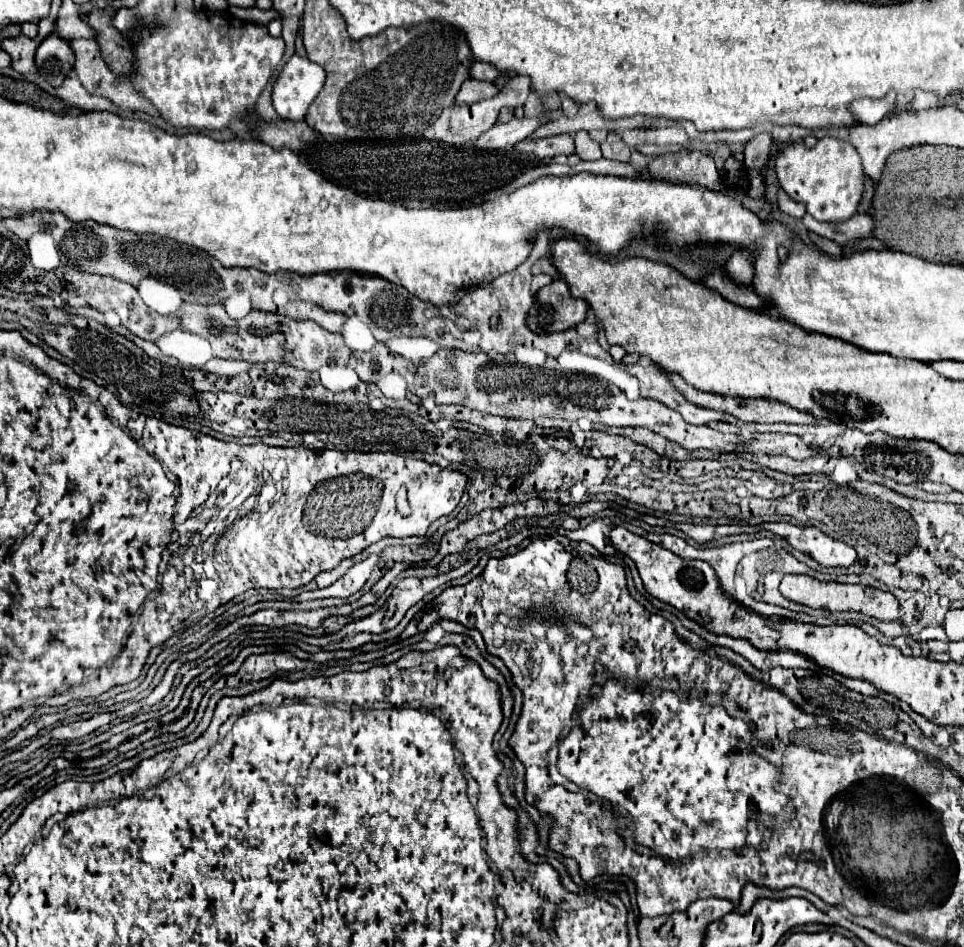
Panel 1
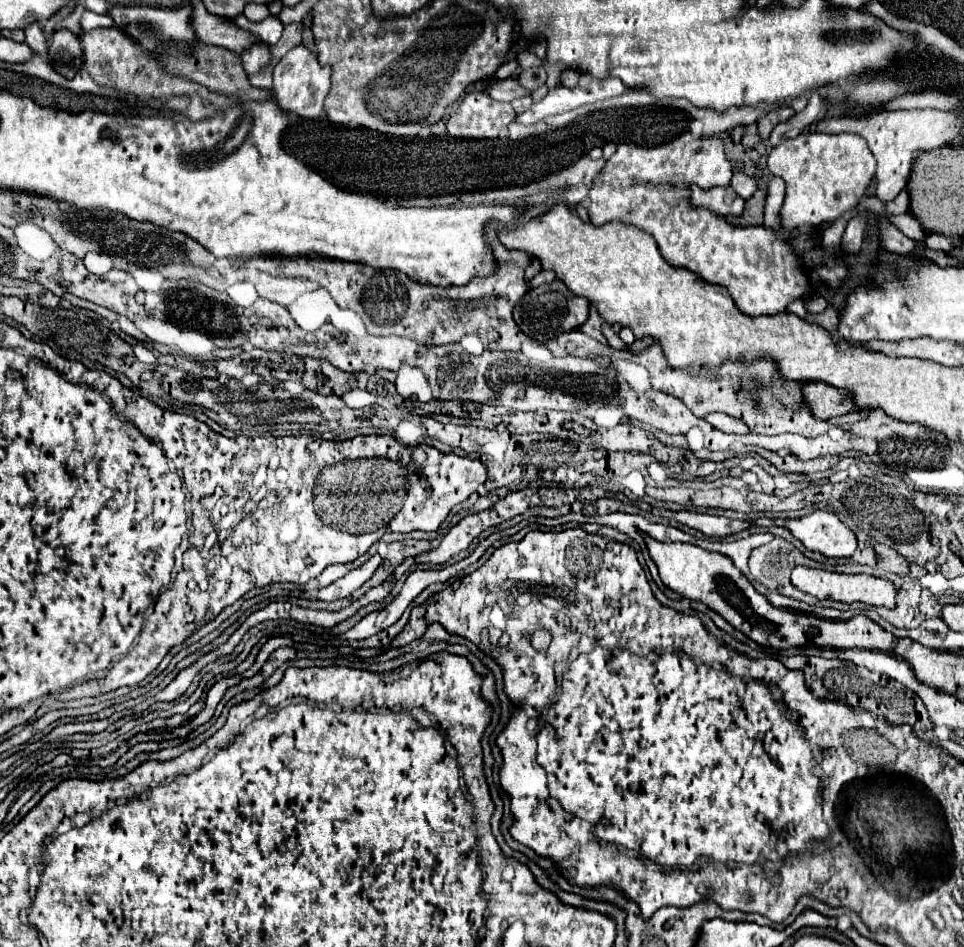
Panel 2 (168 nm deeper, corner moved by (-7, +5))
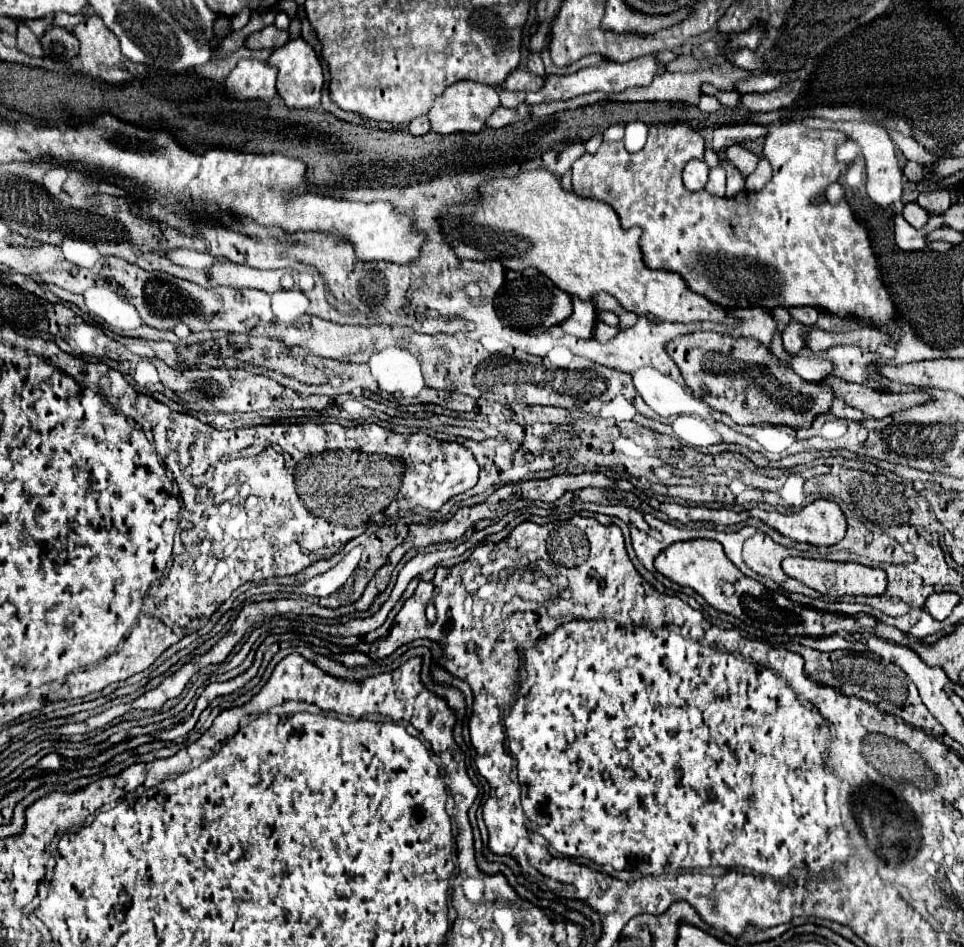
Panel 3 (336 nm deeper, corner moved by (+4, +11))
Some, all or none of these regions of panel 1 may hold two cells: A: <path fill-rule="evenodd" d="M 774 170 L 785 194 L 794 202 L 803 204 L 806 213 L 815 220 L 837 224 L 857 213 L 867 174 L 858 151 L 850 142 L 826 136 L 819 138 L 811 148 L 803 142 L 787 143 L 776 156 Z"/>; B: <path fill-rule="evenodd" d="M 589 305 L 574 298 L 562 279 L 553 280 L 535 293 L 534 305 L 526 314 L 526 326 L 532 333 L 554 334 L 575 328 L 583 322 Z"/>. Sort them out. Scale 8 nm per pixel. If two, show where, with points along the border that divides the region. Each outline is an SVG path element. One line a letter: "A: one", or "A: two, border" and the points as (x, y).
A: one
B: one

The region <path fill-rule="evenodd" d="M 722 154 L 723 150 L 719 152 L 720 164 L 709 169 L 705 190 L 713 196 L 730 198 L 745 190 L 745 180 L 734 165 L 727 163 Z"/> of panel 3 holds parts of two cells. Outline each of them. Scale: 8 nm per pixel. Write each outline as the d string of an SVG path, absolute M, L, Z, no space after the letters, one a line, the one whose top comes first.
M723 150L719 152L719 155L721 159L720 164L726 168L727 174L725 196L726 198L730 198L737 195L737 193L741 193L743 190L745 190L745 180L744 177L740 175L736 167L734 167L734 165L730 165L730 163L727 163L727 161L725 160L725 156L723 156L722 154Z
M721 164L709 169L708 183L705 184L705 190L713 196L724 197L727 185L726 168Z

